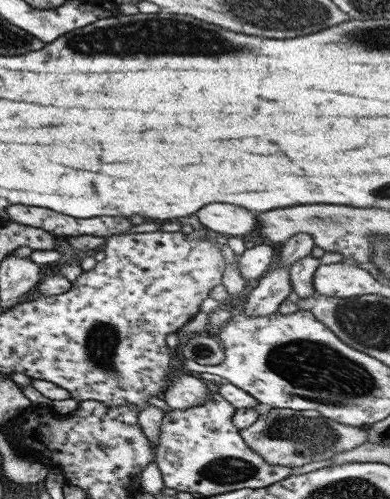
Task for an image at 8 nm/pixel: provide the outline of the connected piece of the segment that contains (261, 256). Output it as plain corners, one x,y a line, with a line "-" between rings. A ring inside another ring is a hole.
262,243
245,249
239,254
238,270
248,288
269,268
276,256
275,252
274,247

